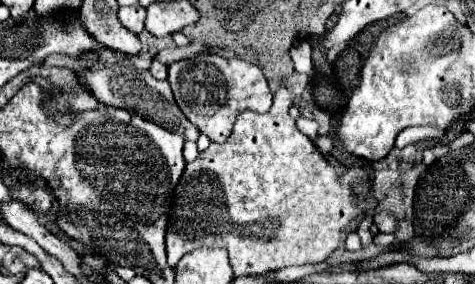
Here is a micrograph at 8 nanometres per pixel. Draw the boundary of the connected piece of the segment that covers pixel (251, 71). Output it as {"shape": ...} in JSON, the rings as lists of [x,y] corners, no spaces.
{"shape":[[[198,53],[190,59],[168,65],[168,83],[172,85],[174,99],[176,99],[178,107],[182,109],[182,113],[214,143],[224,143],[230,137],[230,129],[240,111],[250,109],[256,113],[266,113],[272,105],[272,93],[268,89],[268,81],[266,81],[262,69],[252,63],[246,63],[242,59],[224,59],[224,57],[210,55],[210,53]]]}

